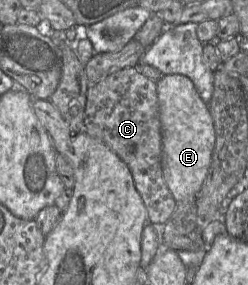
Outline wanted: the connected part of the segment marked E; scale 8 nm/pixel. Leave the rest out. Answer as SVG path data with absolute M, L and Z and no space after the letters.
M180 74L162 75L156 82L161 133L163 179L175 201L197 193L207 176L215 144L212 117L192 81Z

